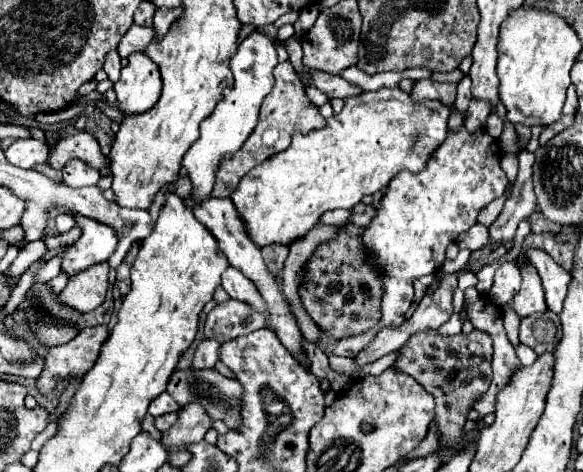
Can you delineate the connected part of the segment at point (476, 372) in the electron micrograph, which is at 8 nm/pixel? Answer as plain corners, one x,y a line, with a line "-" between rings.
479,330
449,338
437,336
437,332
423,332
411,336
411,340
401,350
401,358
393,364
399,372
411,374
425,386
429,394
435,396
435,422
439,426
443,446
455,446
463,438
467,412
491,384
491,354
491,338

